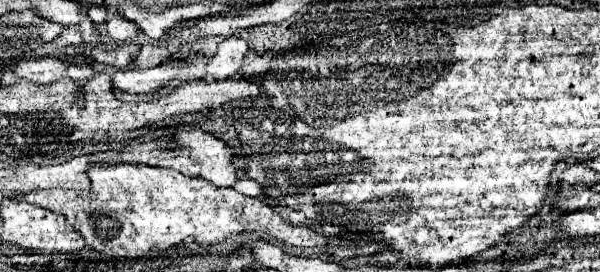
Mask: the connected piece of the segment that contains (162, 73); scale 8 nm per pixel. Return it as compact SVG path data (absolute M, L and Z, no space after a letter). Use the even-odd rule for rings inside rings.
M166 61L152 69L142 71L118 71L112 77L112 85L126 93L154 93L166 87L180 75L184 61Z

